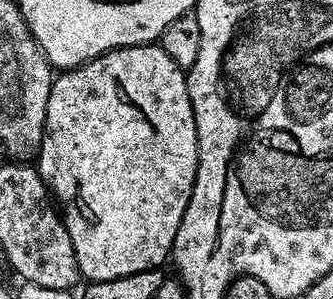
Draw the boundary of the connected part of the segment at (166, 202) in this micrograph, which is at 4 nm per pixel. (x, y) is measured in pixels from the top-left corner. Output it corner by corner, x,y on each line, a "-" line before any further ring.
160,44
128,45
122,49
112,49
91,59
87,63
77,65
73,69
58,72
53,78
51,99
47,99
47,119
45,134
40,151
35,158
35,168
51,190
59,212
63,218
67,234
71,237
78,261
78,271
86,282
119,279
123,275
135,275
139,271
156,269
170,260
173,252
175,231
179,231
179,223
183,219
183,211
187,211
187,203
191,199
191,191
195,187
197,174
197,132
195,131
195,115
191,107
191,99
187,95
185,82
186,70
181,69
167,56

